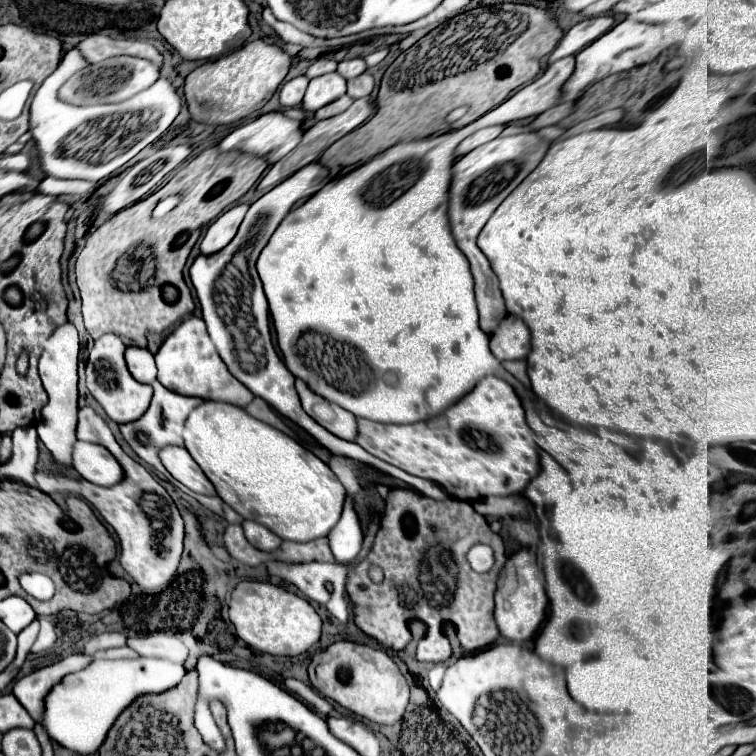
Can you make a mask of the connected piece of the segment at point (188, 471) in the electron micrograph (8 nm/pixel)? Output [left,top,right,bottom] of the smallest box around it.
[160,445,216,495]

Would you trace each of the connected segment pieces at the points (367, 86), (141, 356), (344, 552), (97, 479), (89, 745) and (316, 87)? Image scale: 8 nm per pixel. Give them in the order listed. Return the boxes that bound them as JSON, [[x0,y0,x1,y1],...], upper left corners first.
[[348,73,374,99],[126,347,156,383],[328,497,362,561],[72,441,122,485],[42,657,160,755],[302,71,346,111]]

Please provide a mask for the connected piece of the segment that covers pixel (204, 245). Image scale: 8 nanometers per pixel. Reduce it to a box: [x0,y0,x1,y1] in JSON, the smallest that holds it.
[200,203,248,255]

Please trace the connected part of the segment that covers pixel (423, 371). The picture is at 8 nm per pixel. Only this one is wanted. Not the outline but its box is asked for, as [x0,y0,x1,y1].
[256,119,502,423]

